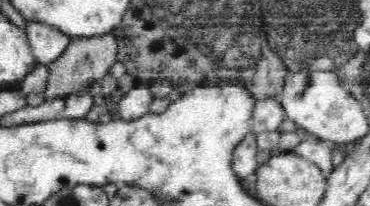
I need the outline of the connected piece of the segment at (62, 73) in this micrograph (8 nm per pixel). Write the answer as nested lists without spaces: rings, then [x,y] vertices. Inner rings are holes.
[[[114,34],[95,37],[89,40],[72,38],[64,55],[49,67],[48,79],[44,89],[44,102],[64,100],[65,97],[78,95],[88,91],[94,84],[100,84],[102,79],[110,74],[114,63],[118,62],[117,39]]]

